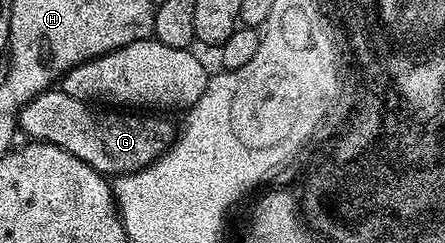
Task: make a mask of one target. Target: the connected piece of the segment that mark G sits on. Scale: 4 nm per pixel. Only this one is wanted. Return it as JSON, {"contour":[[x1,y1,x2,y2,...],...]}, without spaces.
{"contour":[[61,87,49,88,32,98,20,110,18,115,18,127,21,135,26,135,31,141,39,144,51,144,68,150,80,162,90,164,96,171,110,178,118,178,123,174,139,172,141,168,149,168,167,148,170,147,176,136,176,128,166,120,157,120,154,114,135,114,130,110,107,110,102,106,95,106,84,100,72,98]]}

